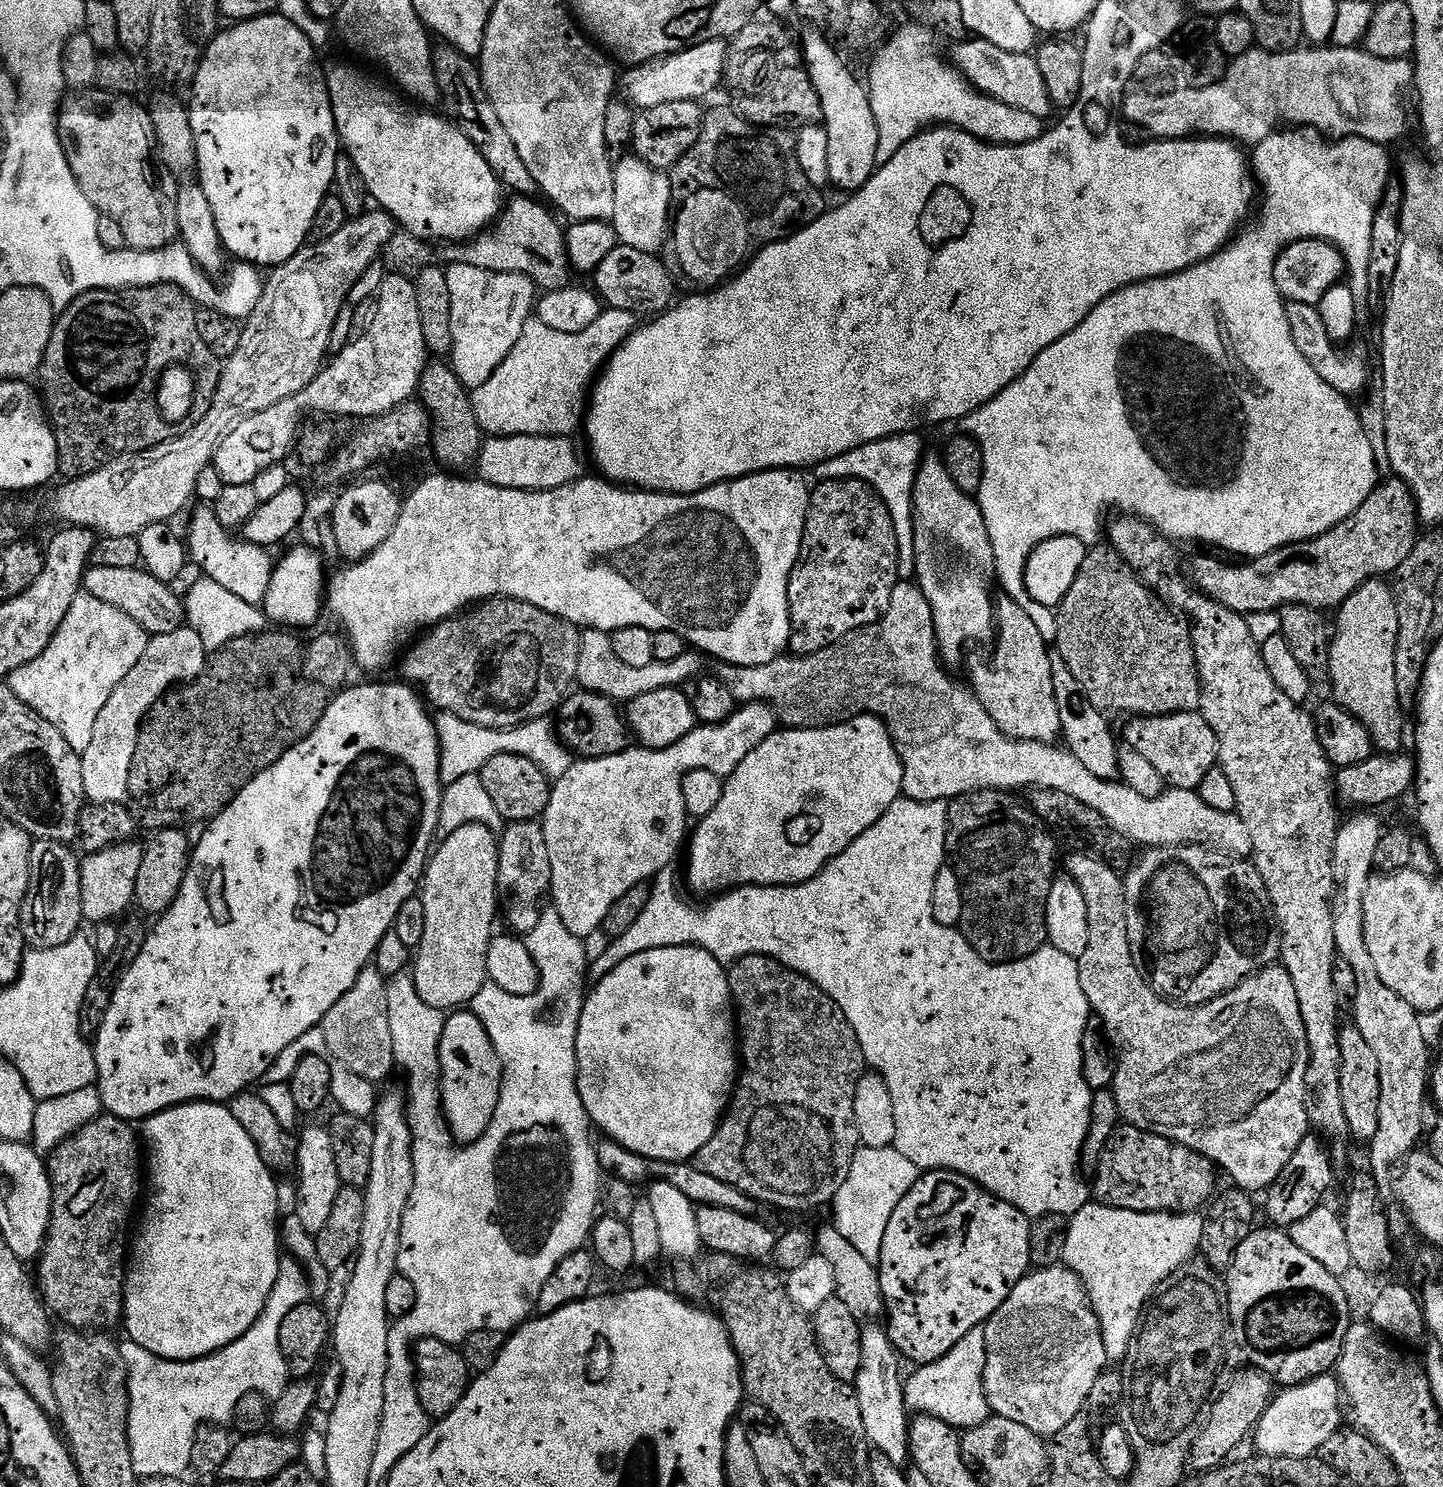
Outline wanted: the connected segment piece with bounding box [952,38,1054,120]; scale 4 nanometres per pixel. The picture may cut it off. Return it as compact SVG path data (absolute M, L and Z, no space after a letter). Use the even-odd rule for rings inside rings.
M979 38L968 40L957 46L952 60L963 75L971 81L973 87L1004 105L1025 110L1026 114L1032 114L1043 120L1049 119L1048 116L1054 112L1054 105L1033 55L1007 53L1006 50L999 49L993 43Z

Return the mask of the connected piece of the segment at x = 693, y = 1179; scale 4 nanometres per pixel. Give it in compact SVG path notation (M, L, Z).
M607 1138L597 1139L595 1145L601 1173L617 1176L622 1182L640 1186L640 1183L653 1172L653 1177L656 1180L665 1180L670 1182L670 1186L682 1190L682 1194L686 1194L686 1198L690 1198L693 1205L718 1206L722 1210L734 1210L743 1216L755 1217L757 1215L758 1205L756 1201L751 1200L746 1194L742 1194L742 1190L738 1190L726 1182L718 1182L718 1178L714 1178L710 1174L702 1174L702 1170L698 1170L695 1163L681 1162L671 1164L665 1160L647 1160L645 1156L634 1154L630 1150L623 1148L618 1142Z

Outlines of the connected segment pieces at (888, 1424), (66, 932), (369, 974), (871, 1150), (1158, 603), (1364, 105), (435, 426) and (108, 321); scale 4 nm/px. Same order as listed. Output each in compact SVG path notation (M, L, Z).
M868 1326L861 1331L862 1366L858 1370L854 1387L858 1394L858 1406L862 1406L862 1426L866 1430L869 1445L879 1455L890 1458L892 1464L909 1463L908 1425L910 1413L904 1401L905 1377L900 1377L902 1357L892 1344L887 1331L880 1326Z
M36 840L32 846L30 858L30 878L28 892L24 895L24 904L20 907L20 935L29 949L57 948L70 942L81 931L84 920L82 910L82 886L80 885L81 861L71 852L68 844L59 844L57 840Z
M369 966L360 971L354 986L330 1006L322 1027L325 1032L323 1047L340 1068L352 1071L360 1078L380 1082L397 1067L394 1038L390 1034L388 986L386 978L376 967Z
M894 1146L861 1147L857 1149L850 1174L839 1188L834 1201L836 1220L834 1226L848 1242L853 1243L868 1262L877 1265L881 1258L882 1240L889 1225L890 1215L899 1202L913 1188L922 1172Z
M1110 546L1089 547L1082 570L1078 570L1078 578L1074 578L1074 586L1070 586L1056 618L1055 651L1058 656L1060 651L1059 659L1078 678L1078 686L1100 712L1112 718L1143 718L1199 709L1200 675L1189 625L1143 584Z
M1301 46L1290 52L1266 52L1263 50L1253 50L1235 57L1229 63L1226 78L1214 86L1205 88L1190 88L1181 86L1177 92L1164 92L1159 96L1156 92L1136 92L1125 95L1122 116L1127 123L1146 126L1150 134L1156 140L1186 140L1189 138L1219 138L1230 140L1241 146L1255 146L1261 144L1268 135L1274 131L1283 129L1285 126L1303 126L1315 128L1317 132L1323 132L1328 138L1343 138L1345 136L1357 136L1363 140L1369 140L1375 144L1392 146L1395 140L1400 140L1404 136L1404 131L1408 128L1408 112L1404 109L1404 91L1411 89L1414 84L1414 64L1411 59L1407 60L1387 60L1386 58L1374 58L1374 54L1364 51L1363 47L1358 48L1334 48L1331 46Z
M432 362L425 367L420 378L418 399L432 418L430 452L433 452L448 468L475 465L480 454L482 433L474 418L474 406L469 389L464 387L464 383L447 363Z
M155 284L149 288L121 288L119 290L101 290L98 292L87 292L76 299L73 304L63 309L59 313L56 325L52 331L50 342L46 346L44 362L40 366L38 373L39 391L42 393L44 407L48 413L48 419L52 422L52 429L56 435L56 453L58 454L59 475L69 480L77 480L86 474L94 474L94 470L102 470L110 462L114 462L123 456L133 456L139 452L150 450L154 446L164 444L173 439L174 428L160 416L156 408L156 388L159 386L160 376L168 368L176 365L187 366L192 375L195 376L195 407L194 412L197 417L204 416L206 410L210 410L214 394L218 390L220 381L220 369L222 361L210 350L206 350L206 342L198 334L198 322L196 321L197 305L193 304L192 299L182 289L173 284Z

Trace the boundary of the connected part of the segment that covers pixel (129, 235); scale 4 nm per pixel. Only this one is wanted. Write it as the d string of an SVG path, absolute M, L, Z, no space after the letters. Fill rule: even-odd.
M96 86L91 90L76 90L71 94L65 95L58 113L58 127L60 129L60 141L64 147L66 158L70 162L70 170L74 174L74 178L78 182L78 186L82 190L82 194L86 194L86 198L96 207L97 212L101 216L109 216L114 218L114 222L118 222L118 226L122 226L122 234L126 234L126 242L128 248L137 252L153 252L159 248L164 248L167 244L173 243L179 237L178 230L178 194L181 185L178 183L177 177L172 175L171 170L161 166L158 163L156 155L156 135L154 134L154 122L152 121L152 113L147 107L144 108L132 96L120 96L116 92L105 92L103 88Z

